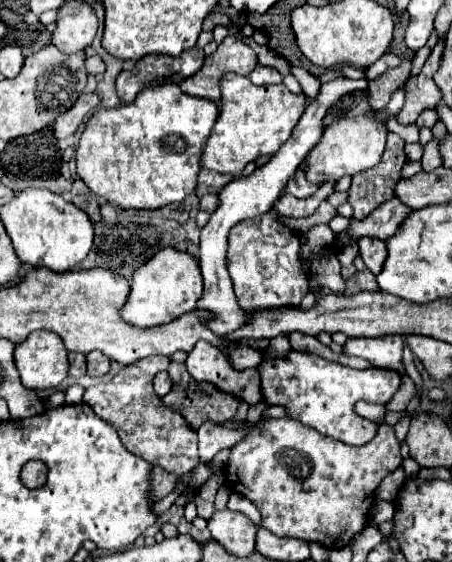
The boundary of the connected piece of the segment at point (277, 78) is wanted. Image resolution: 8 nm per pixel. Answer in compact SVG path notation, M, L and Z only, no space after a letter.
M257 65L257 67L251 71L249 79L251 79L255 85L273 85L273 83L281 83L281 81L283 81L281 75L277 73L277 69L273 69L273 67L263 67L263 65Z

